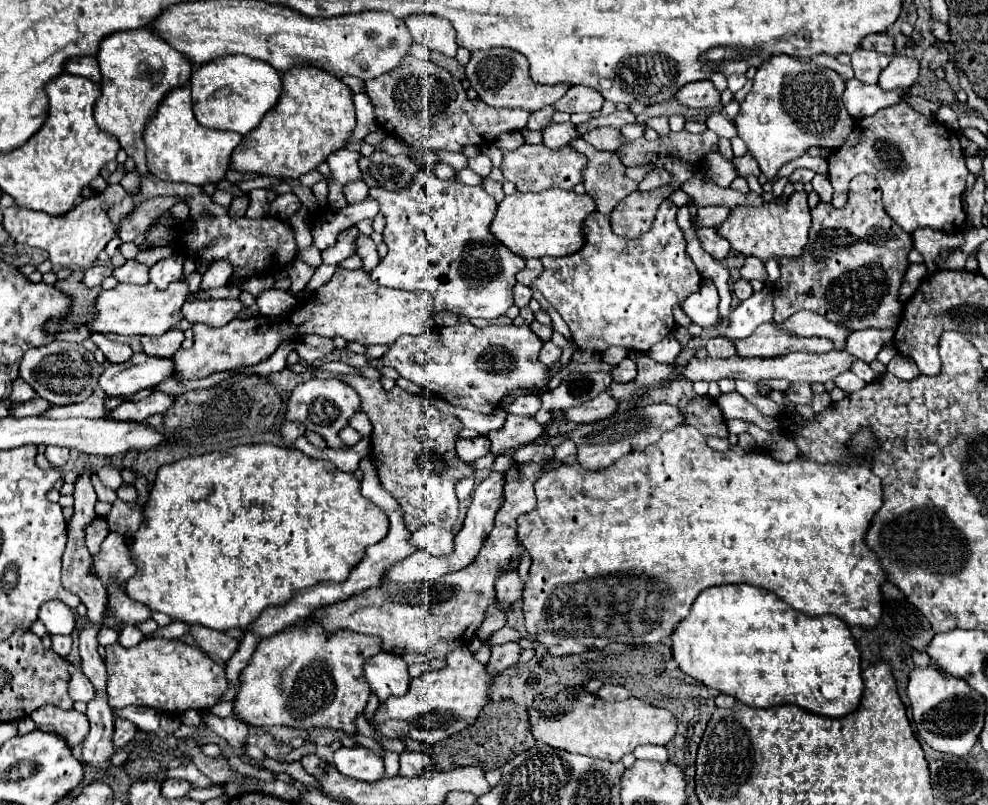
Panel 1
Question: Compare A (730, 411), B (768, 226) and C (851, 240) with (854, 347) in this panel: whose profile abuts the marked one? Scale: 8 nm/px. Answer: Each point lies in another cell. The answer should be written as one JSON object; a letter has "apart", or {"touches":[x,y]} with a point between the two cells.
{"A":"apart","B":"apart","C":{"touches":[874,328]}}

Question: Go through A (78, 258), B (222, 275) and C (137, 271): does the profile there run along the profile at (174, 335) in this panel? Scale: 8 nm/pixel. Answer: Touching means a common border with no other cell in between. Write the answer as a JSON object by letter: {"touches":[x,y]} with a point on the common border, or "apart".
{"A":"apart","B":"apart","C":"apart"}

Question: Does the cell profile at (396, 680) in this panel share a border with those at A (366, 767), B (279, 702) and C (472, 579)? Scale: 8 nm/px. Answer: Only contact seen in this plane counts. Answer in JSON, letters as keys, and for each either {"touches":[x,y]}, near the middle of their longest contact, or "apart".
{"A":"apart","B":{"touches":[363,673]},"C":{"touches":[392,652]}}

